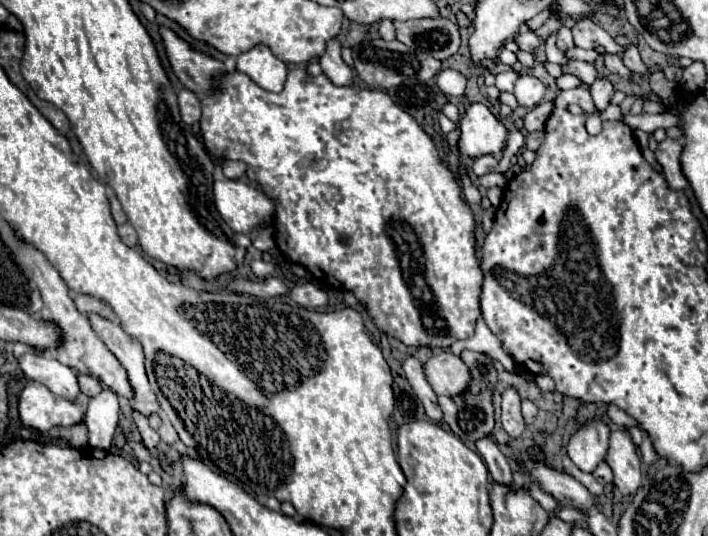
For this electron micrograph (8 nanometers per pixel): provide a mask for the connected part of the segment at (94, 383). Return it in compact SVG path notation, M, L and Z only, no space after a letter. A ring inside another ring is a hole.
M79 374L79 388L87 396L97 396L103 390L103 386L101 386L99 380L95 380L91 376L85 376L85 374Z

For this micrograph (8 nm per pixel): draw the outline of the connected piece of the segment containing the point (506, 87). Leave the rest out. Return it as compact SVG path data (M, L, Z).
M507 70L507 72L497 74L497 84L495 84L495 86L497 86L501 92L511 92L515 80L517 80L517 74L515 74L513 70Z

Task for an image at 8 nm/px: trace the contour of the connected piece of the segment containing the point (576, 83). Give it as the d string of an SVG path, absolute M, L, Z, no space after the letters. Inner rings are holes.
M563 74L563 76L557 78L557 86L559 86L561 90L571 90L571 88L583 86L583 80L577 78L577 76L573 76L573 74Z

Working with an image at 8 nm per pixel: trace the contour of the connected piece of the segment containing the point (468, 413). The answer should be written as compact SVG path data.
M463 350L461 360L467 364L467 368L471 372L469 388L463 394L457 394L457 396L439 396L439 406L443 410L447 426L453 430L453 434L459 436L461 440L473 440L475 442L475 440L483 438L483 434L477 434L477 432L485 432L487 416L495 416L493 388L497 384L497 370L493 366L493 360L485 354L481 354L481 352Z

